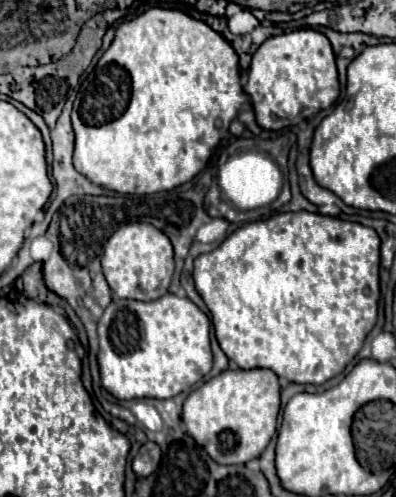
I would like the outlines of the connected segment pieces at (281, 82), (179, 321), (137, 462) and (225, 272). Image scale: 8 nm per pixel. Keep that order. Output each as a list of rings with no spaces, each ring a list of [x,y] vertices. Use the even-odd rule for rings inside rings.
[[[312,28],[270,36],[252,58],[244,90],[250,94],[256,122],[264,130],[282,130],[330,108],[340,94],[332,44],[322,32]]]
[[[170,292],[152,302],[114,298],[98,322],[98,336],[100,336],[98,364],[100,364],[102,386],[118,400],[172,398],[192,388],[212,368],[208,316],[190,298],[180,298]]]
[[[148,440],[146,444],[142,444],[140,452],[136,454],[136,458],[132,462],[132,468],[134,468],[136,476],[144,478],[144,476],[152,474],[158,464],[160,464],[160,448],[158,448],[158,444]]]
[[[300,210],[234,230],[220,246],[194,260],[194,282],[212,314],[216,340],[232,362],[244,370],[270,368],[288,382],[324,384],[346,368],[376,324],[378,266],[380,238],[372,228]]]

